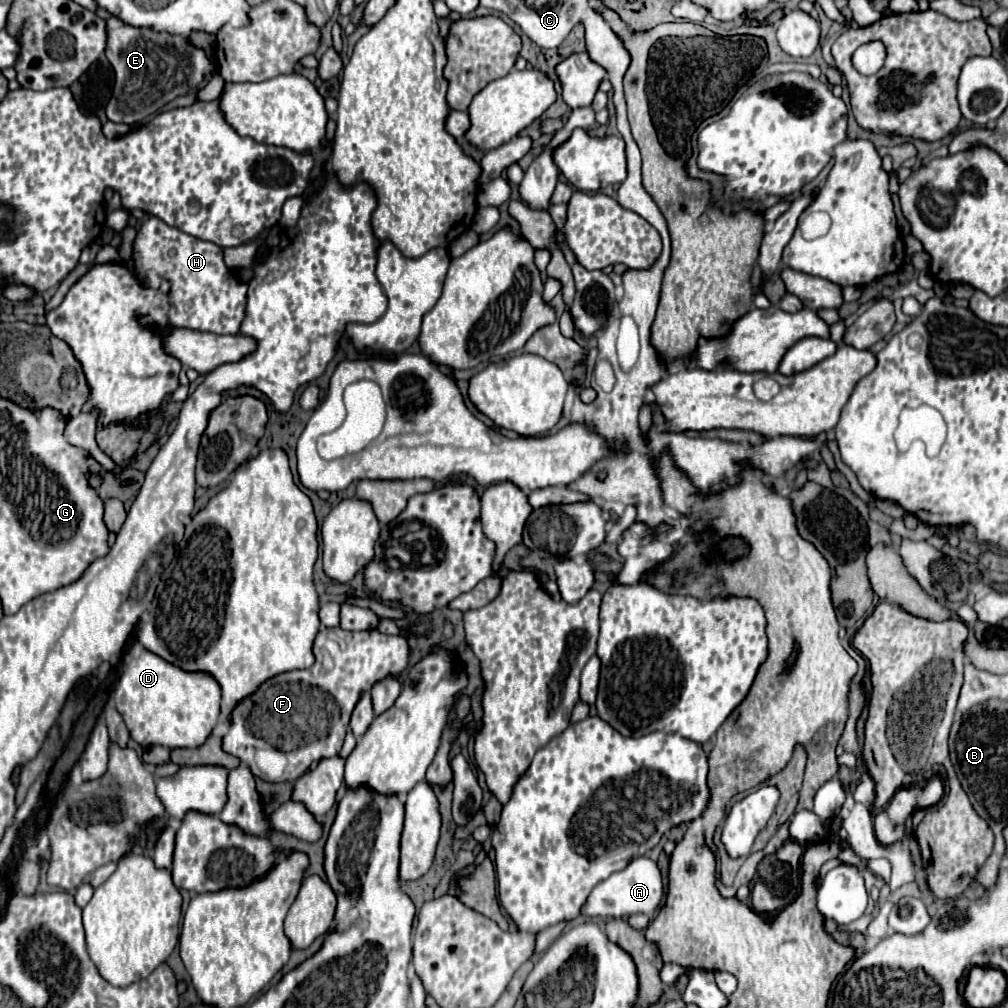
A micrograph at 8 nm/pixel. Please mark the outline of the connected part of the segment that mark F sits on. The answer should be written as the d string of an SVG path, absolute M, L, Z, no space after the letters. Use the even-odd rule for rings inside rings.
M322 627L316 641L314 641L314 655L316 663L306 671L288 671L276 675L260 685L260 689L240 701L238 709L232 715L232 723L228 733L224 735L224 749L238 757L244 765L254 769L254 753L256 749L278 749L288 755L288 769L284 781L296 781L304 775L314 761L328 759L340 753L352 709L360 701L360 697L372 689L374 683L384 681L386 677L398 679L402 671L408 667L410 647L402 635L384 635L378 629L370 631L344 631L342 627L328 629Z

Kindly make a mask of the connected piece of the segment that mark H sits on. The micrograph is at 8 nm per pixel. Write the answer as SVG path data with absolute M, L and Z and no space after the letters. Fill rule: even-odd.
M148 217L132 243L132 261L134 275L142 285L150 289L160 289L162 283L170 285L166 297L166 315L170 325L218 335L236 335L240 331L248 287L240 285L228 271L218 245L170 227L158 217Z

